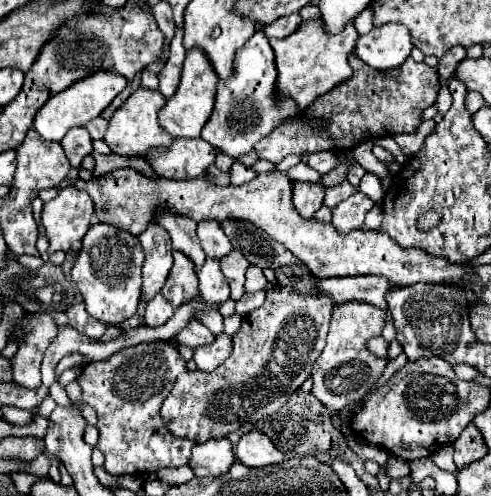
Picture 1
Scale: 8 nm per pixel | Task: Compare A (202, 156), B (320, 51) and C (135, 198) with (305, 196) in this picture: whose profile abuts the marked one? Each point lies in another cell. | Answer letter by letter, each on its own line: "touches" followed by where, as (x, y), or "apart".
A: apart
B: apart
C: touches (295, 207)

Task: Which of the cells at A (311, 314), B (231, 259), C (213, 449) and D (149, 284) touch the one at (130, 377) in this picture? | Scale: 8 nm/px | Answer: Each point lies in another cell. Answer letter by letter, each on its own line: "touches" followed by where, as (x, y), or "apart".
A: touches (162, 419)
B: apart
C: touches (190, 453)
D: apart

